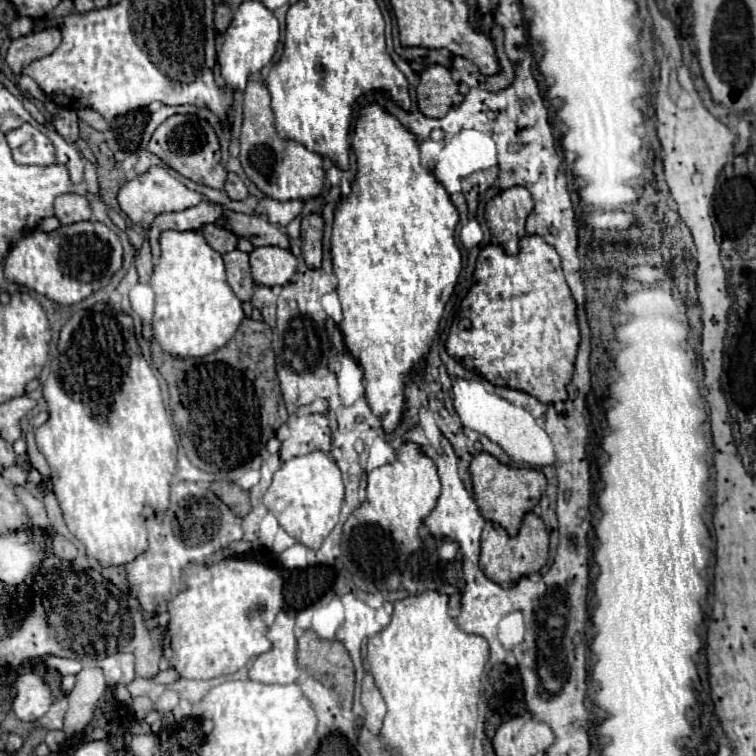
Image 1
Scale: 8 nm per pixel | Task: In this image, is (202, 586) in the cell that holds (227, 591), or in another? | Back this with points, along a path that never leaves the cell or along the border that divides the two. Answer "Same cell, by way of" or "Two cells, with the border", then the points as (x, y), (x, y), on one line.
Same cell, by way of (213, 600)

